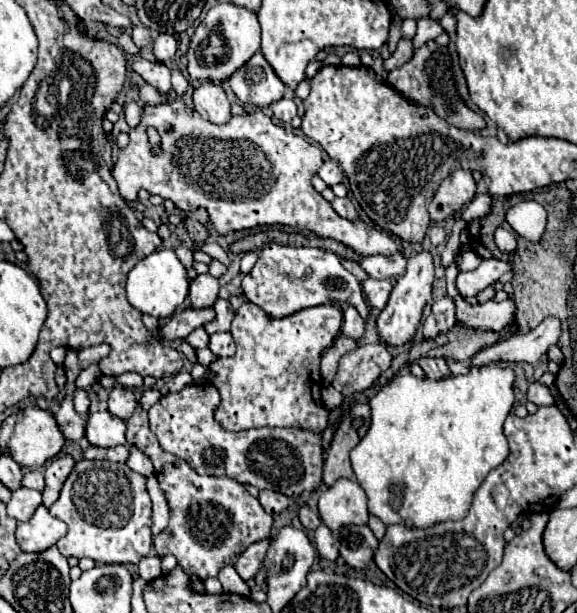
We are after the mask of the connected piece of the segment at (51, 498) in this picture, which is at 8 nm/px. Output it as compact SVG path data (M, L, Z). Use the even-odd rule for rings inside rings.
M66 456L66 458L54 458L50 464L48 464L48 468L46 468L46 472L44 472L44 476L46 476L46 488L44 488L44 506L46 508L50 508L54 502L56 502L56 498L60 496L60 490L62 490L62 486L64 486L64 480L68 478L68 474L72 472L72 468L74 468L74 460L70 458L70 456Z

